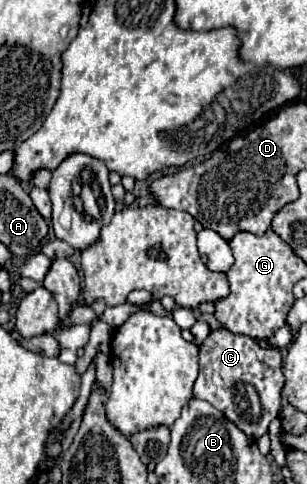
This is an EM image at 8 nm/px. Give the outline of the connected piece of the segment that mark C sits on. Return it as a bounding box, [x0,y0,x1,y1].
[194,330,282,440]

